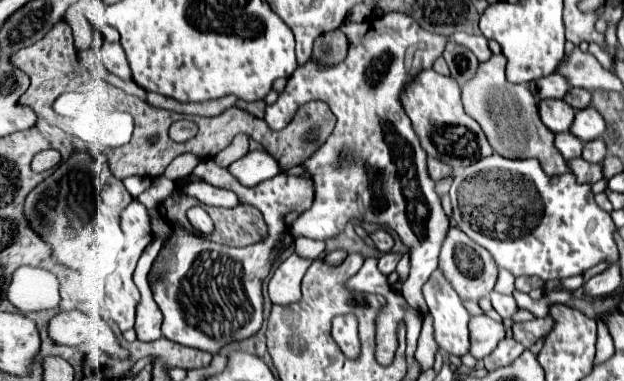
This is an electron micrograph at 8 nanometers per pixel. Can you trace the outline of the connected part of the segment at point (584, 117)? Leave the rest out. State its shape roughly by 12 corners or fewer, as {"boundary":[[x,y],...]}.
{"boundary":[[592,107],[574,113],[570,133],[580,141],[602,135],[602,115]]}

